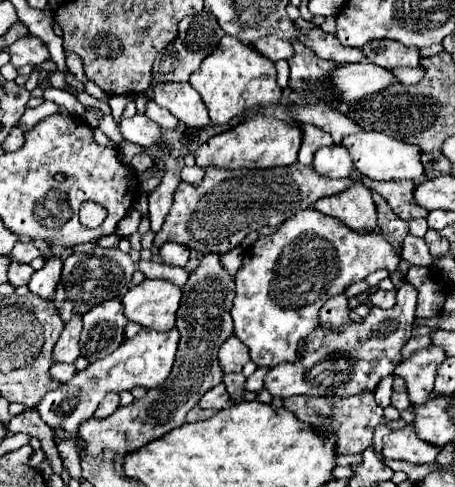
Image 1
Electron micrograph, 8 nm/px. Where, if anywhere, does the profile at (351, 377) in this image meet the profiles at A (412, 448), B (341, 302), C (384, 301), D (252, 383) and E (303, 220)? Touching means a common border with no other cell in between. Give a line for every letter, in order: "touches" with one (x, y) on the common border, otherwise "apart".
A: apart
B: touches (335, 330)
C: touches (387, 308)
D: touches (263, 378)
E: touches (300, 351)

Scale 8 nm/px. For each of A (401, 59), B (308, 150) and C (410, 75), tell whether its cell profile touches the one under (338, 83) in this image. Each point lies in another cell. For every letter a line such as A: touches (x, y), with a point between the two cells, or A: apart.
A: touches (378, 64)
B: apart
C: touches (395, 76)

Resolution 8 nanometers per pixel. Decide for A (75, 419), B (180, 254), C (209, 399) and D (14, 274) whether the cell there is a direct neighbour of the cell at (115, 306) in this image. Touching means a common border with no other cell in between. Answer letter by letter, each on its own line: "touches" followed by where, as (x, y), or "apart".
A: touches (109, 353)
B: apart
C: apart
D: apart

